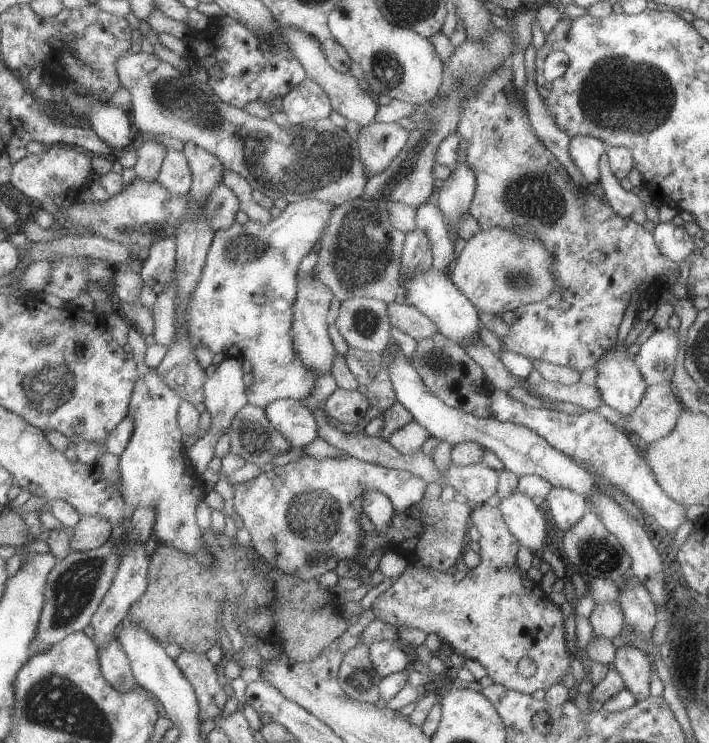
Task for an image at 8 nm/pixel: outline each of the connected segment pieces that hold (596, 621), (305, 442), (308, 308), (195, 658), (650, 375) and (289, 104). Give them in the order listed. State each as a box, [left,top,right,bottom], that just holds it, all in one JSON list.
[[590,602,625,640],[266,399,320,448],[294,252,339,376],[177,651,228,721],[634,327,678,385],[283,78,335,128]]

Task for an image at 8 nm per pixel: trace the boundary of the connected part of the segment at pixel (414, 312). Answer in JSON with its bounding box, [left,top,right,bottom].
[389,301,441,342]

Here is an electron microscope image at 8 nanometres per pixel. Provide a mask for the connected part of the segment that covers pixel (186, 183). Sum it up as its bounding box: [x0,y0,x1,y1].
[159,150,195,196]

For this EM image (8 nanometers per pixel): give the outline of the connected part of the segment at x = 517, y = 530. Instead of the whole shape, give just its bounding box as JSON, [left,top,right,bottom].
[500,490,546,552]

